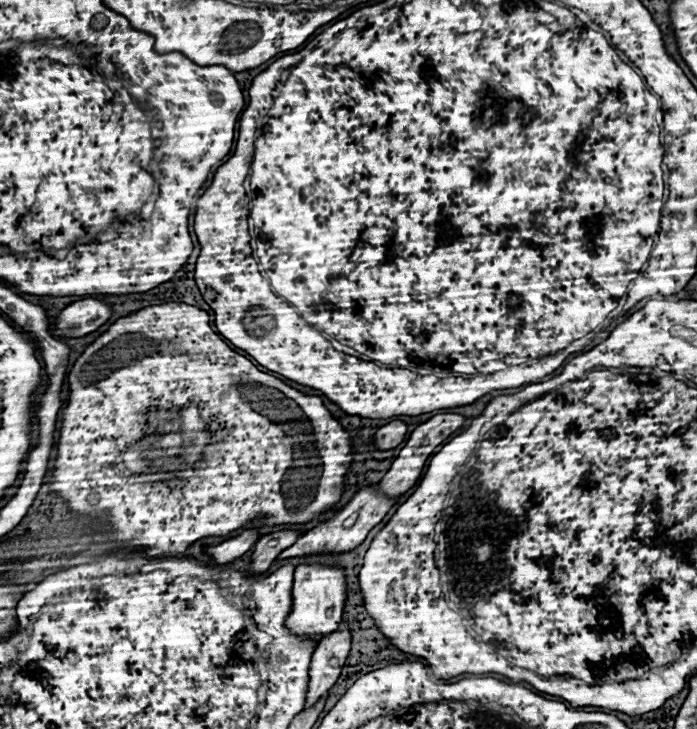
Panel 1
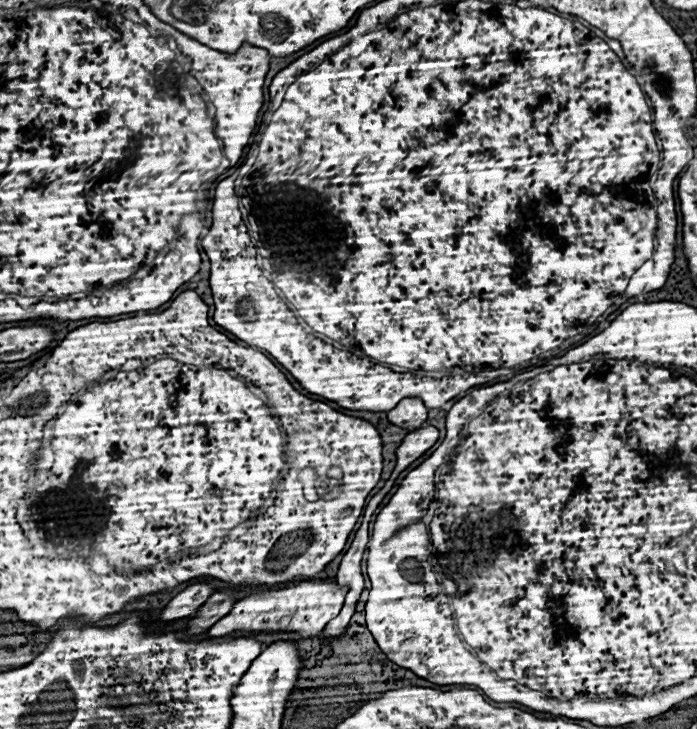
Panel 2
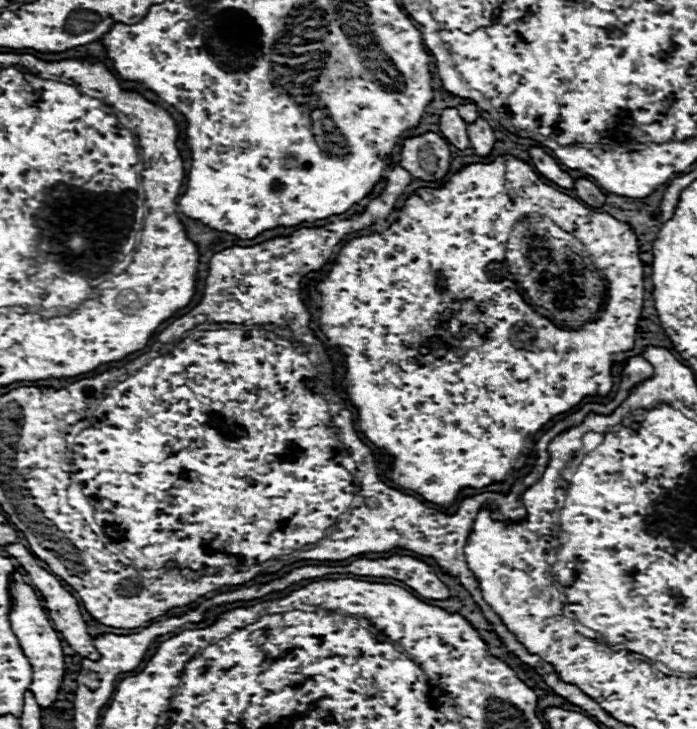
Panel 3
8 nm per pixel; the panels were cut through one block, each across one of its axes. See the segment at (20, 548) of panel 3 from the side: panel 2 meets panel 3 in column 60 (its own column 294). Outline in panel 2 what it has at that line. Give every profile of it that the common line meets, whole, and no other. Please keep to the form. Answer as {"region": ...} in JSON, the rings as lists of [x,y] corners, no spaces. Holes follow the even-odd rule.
{"region":[[[304,580],[296,584],[286,584],[282,588],[272,588],[264,592],[254,592],[238,600],[230,614],[220,618],[204,636],[222,638],[232,632],[286,632],[296,634],[296,638],[312,638],[324,630],[324,626],[336,618],[344,602],[344,588],[338,588],[336,582],[326,580]]]}

